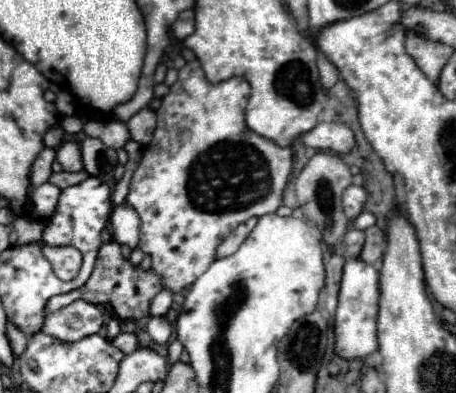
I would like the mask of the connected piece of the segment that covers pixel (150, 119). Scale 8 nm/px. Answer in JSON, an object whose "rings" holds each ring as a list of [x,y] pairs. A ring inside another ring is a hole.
{"rings":[[[145,107],[143,111],[139,111],[137,115],[133,115],[129,121],[127,121],[127,127],[131,131],[131,139],[141,143],[141,145],[147,145],[151,141],[151,135],[155,131],[155,111]]]}

